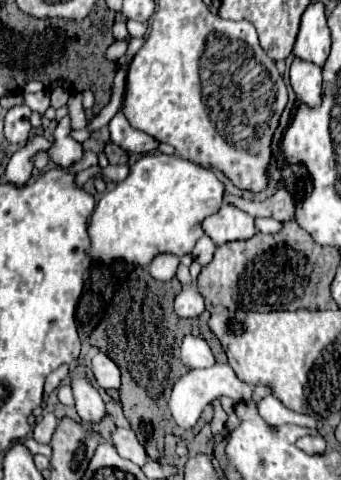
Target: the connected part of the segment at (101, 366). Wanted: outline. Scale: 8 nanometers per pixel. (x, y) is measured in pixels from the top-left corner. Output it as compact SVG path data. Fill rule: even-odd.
M96 353L92 357L92 373L94 373L98 387L102 387L106 391L120 389L120 371L104 353Z

